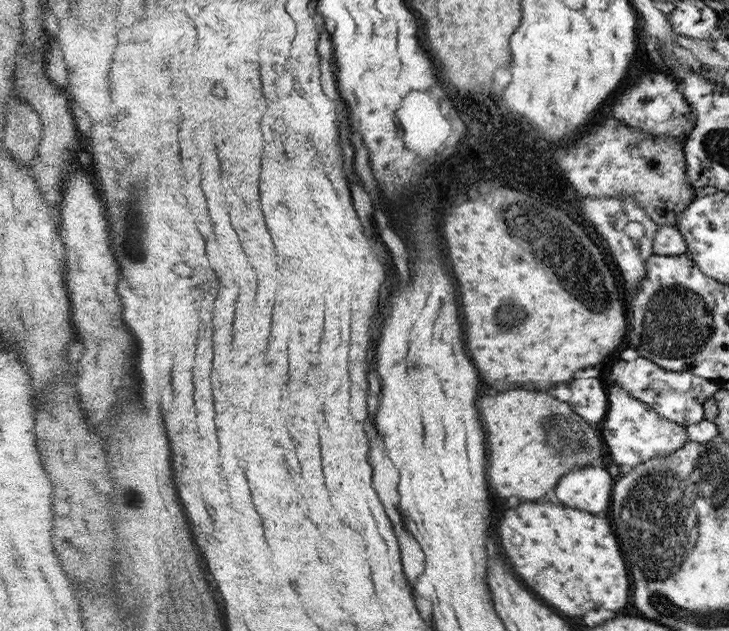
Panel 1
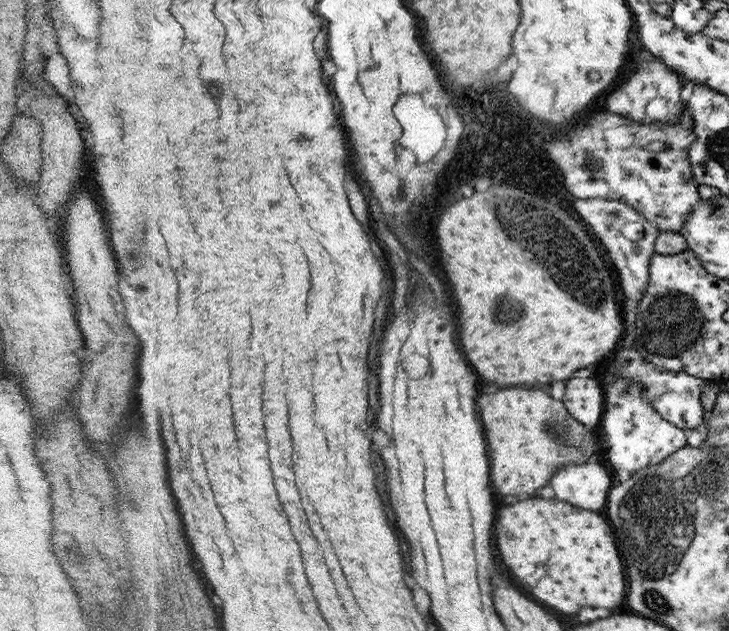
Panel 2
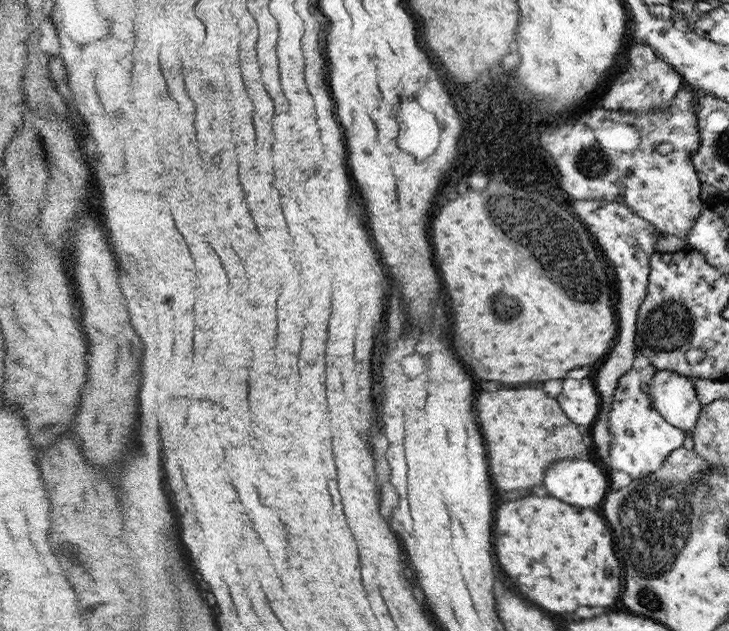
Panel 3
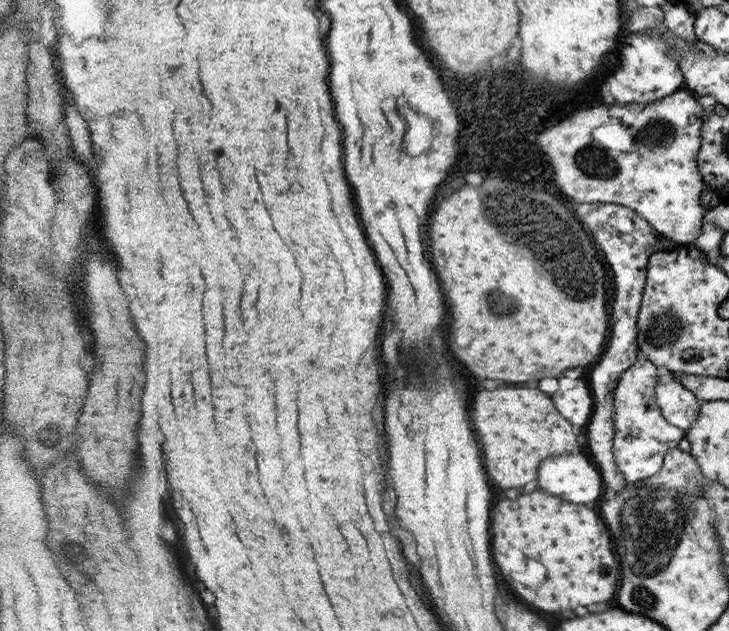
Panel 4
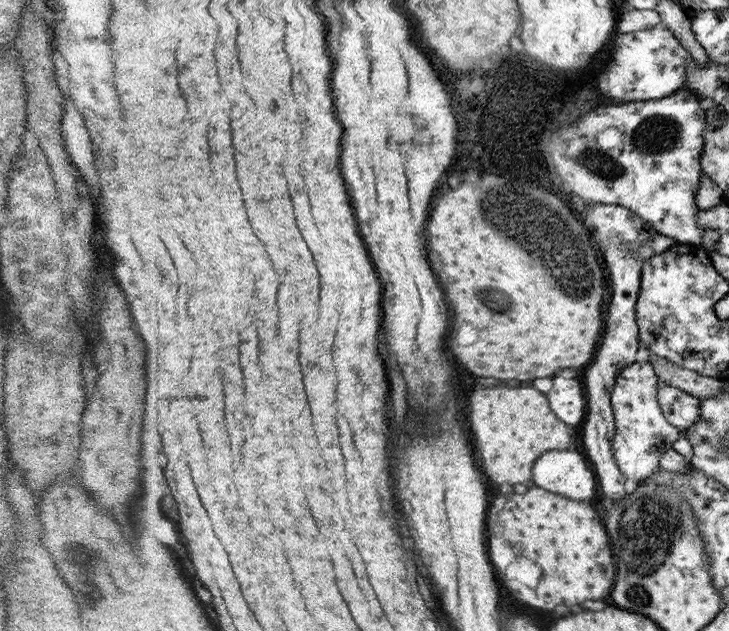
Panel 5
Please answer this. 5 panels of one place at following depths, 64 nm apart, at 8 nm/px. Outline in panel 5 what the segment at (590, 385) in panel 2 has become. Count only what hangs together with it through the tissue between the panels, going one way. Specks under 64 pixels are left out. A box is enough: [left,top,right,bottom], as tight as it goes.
[546,378,587,426]

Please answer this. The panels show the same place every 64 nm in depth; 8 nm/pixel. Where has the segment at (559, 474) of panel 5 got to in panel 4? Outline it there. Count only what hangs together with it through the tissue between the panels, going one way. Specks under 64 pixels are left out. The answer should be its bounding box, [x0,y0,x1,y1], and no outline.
[540,453,602,504]

